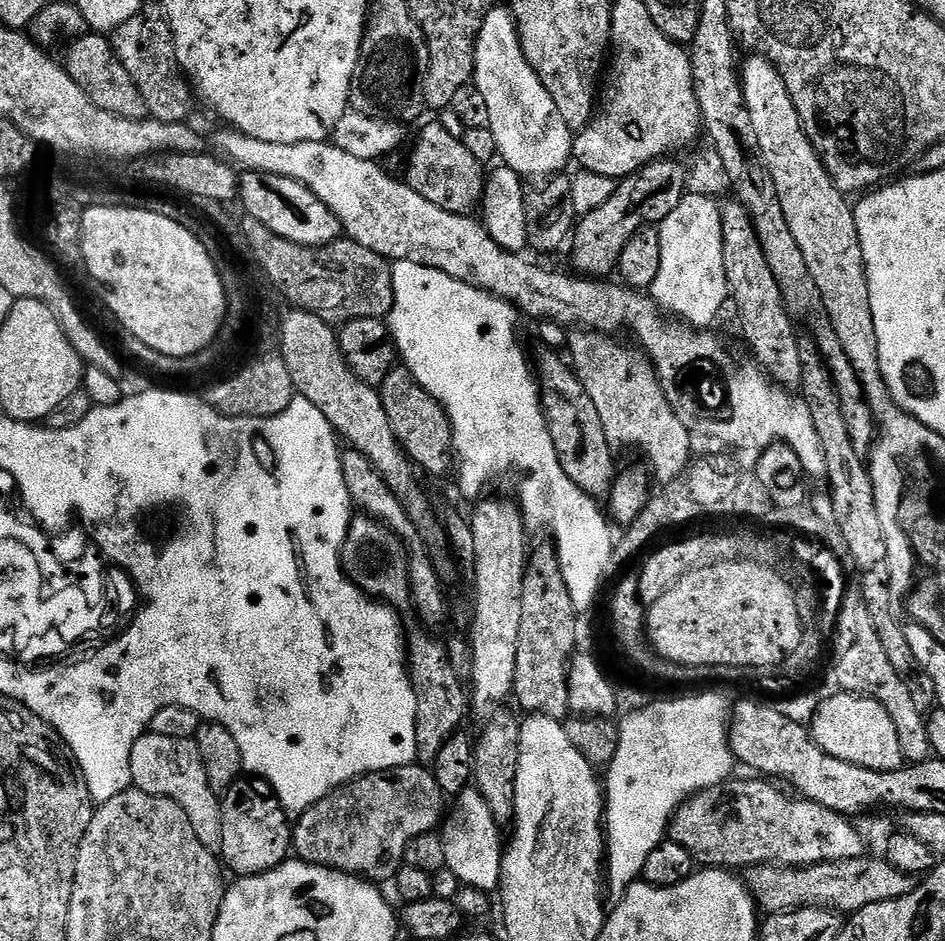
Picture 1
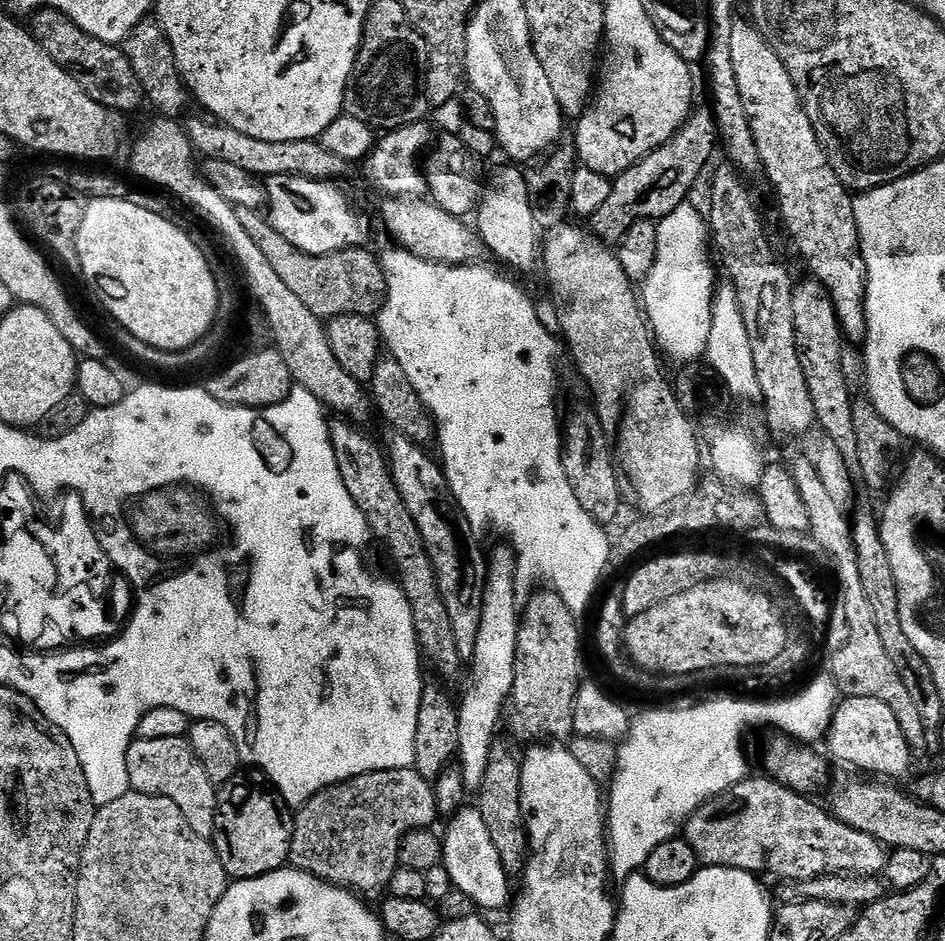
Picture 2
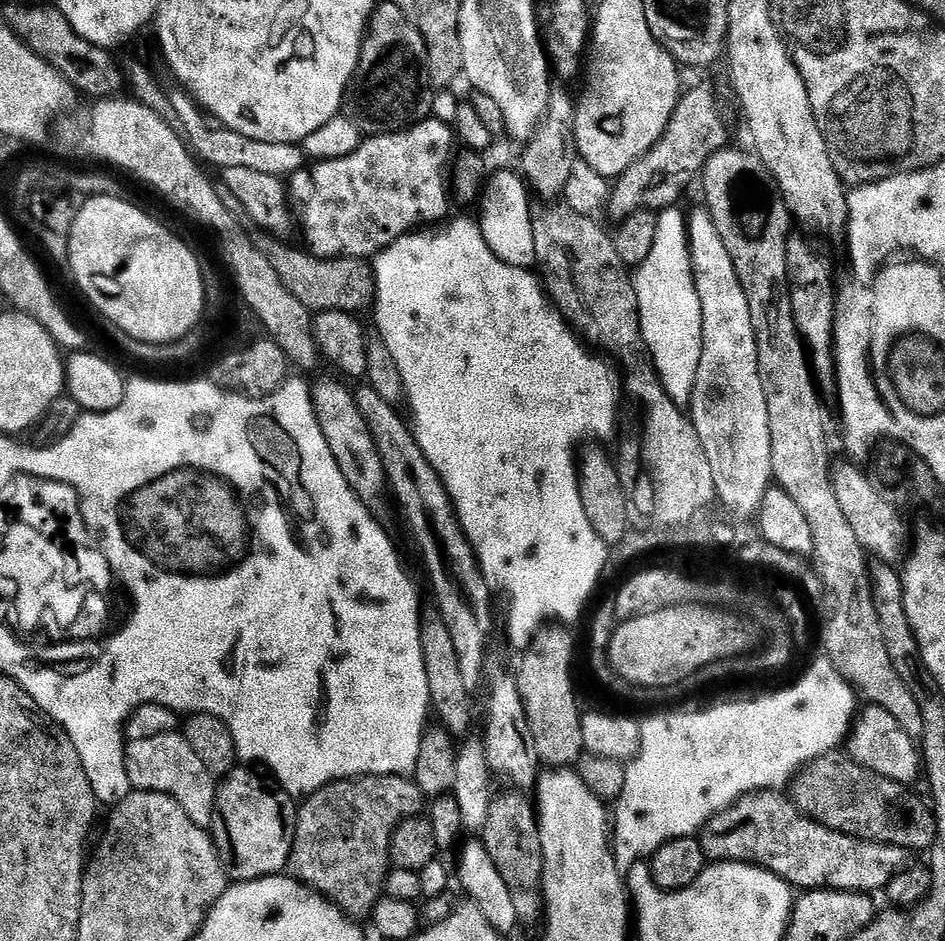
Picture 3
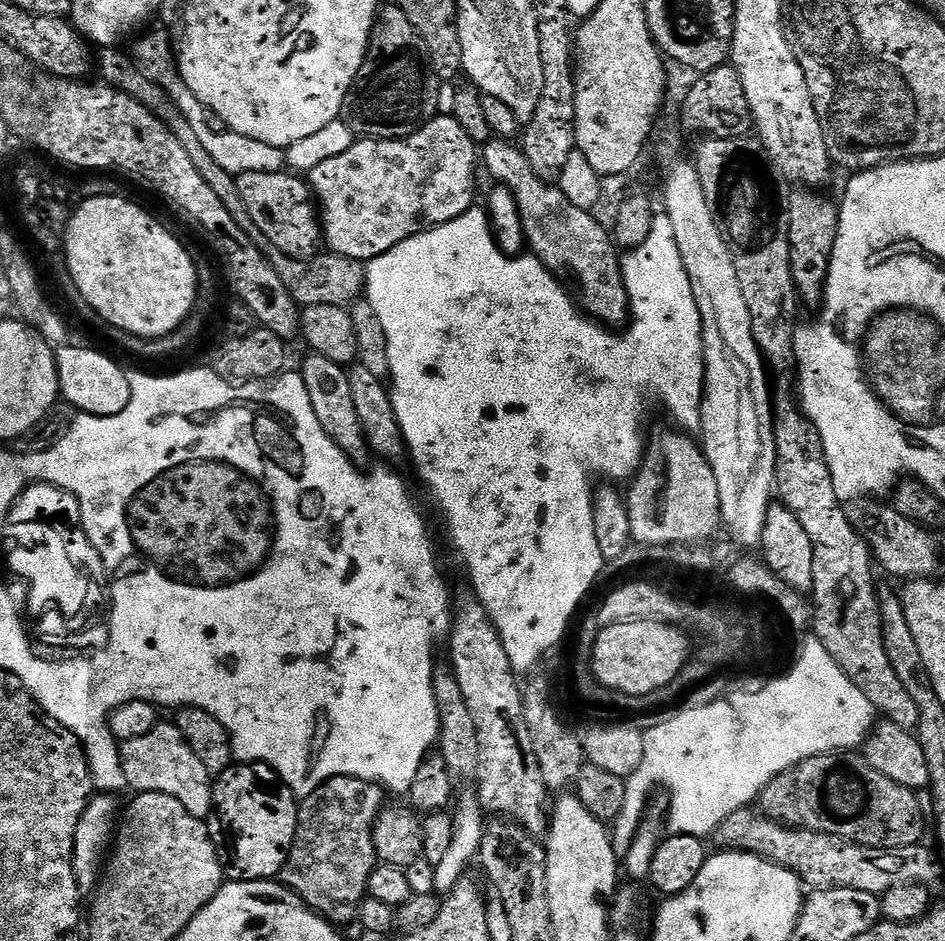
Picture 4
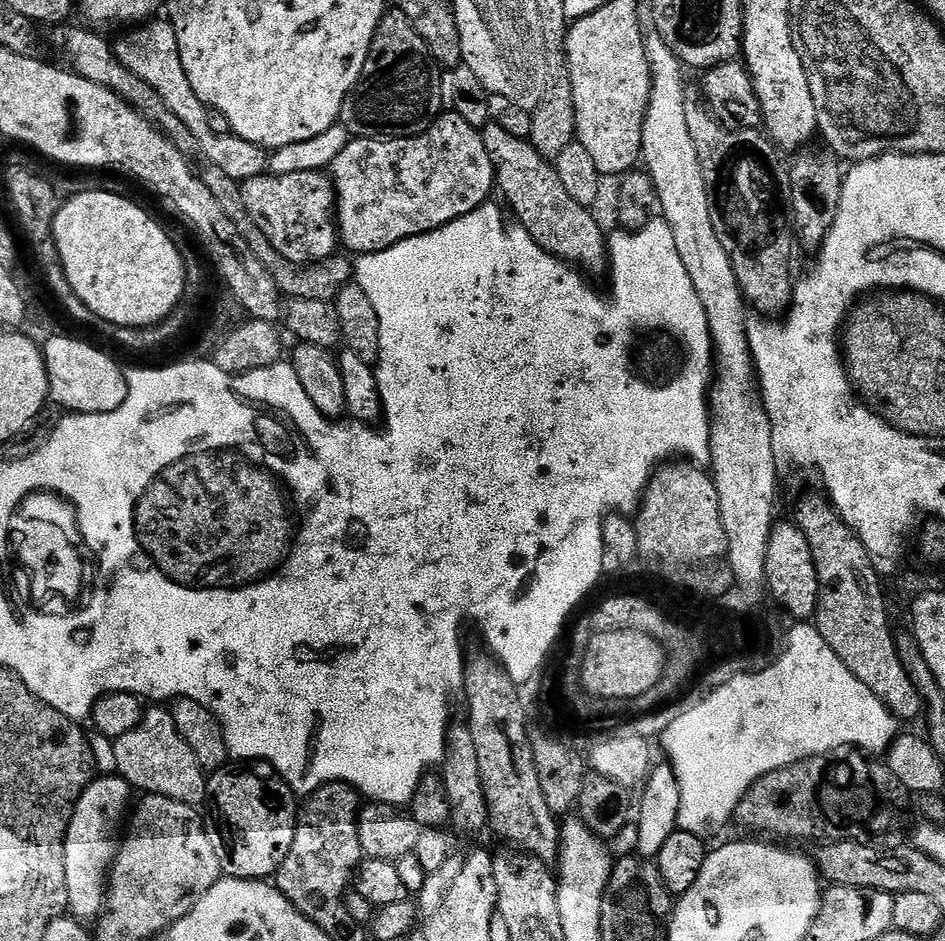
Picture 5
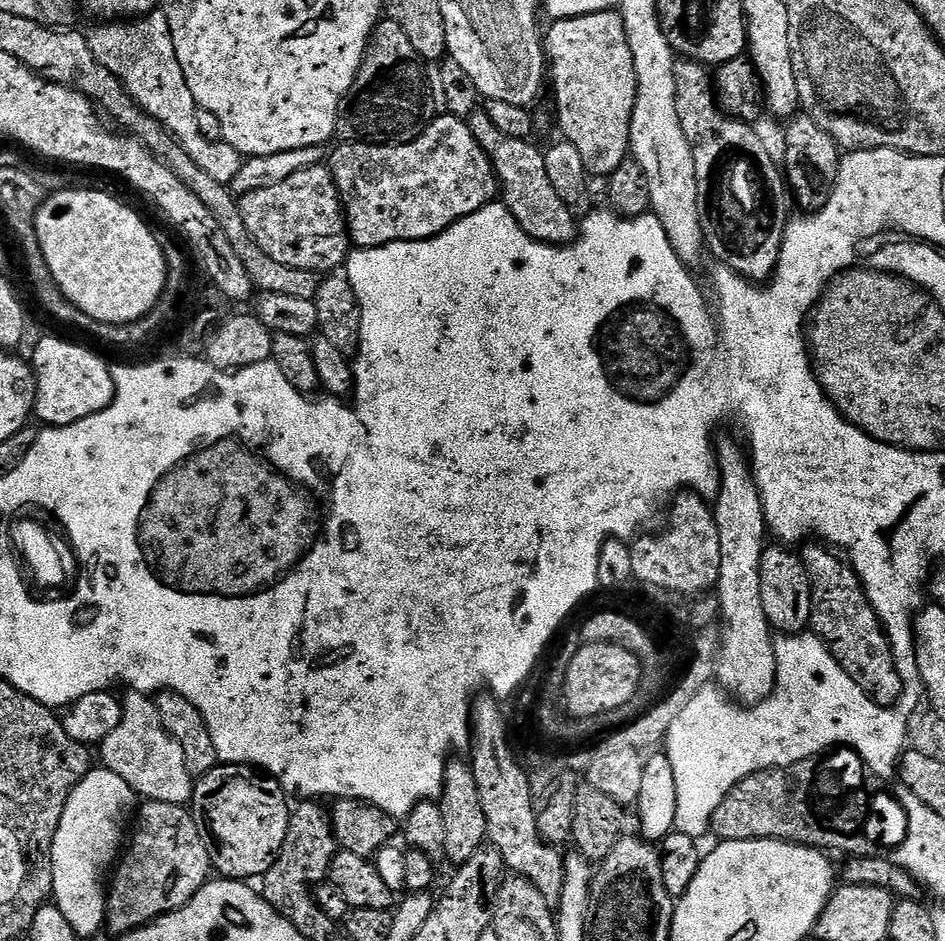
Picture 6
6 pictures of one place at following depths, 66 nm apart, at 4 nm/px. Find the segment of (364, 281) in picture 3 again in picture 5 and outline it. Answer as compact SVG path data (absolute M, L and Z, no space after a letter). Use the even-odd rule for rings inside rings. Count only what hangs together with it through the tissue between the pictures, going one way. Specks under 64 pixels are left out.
M210 168L207 169L207 171L203 173L207 188L220 200L229 218L236 224L237 231L239 231L240 236L247 242L253 257L264 267L270 268L272 277L276 280L276 286L280 289L281 293L283 293L285 297L294 300L306 298L307 300L335 301L339 292L353 279L353 261L351 259L349 261L343 260L343 255L337 254L331 256L329 260L323 260L317 264L305 264L303 266L280 262L277 252L268 246L265 235L257 229L256 224L249 219L243 206L240 205L240 193L237 181L228 178L226 174L222 174L221 171L216 169Z

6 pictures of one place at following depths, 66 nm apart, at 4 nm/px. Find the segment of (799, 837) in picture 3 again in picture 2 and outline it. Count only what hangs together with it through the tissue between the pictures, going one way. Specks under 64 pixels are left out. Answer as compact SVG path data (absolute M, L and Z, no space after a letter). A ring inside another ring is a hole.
M749 775L738 782L729 792L707 800L696 813L688 819L682 829L683 839L694 846L701 865L710 868L733 868L753 874L769 872L783 882L813 880L819 876L858 876L879 877L884 870L884 863L889 858L885 845L875 840L870 834L862 834L849 824L837 820L825 807L819 808L815 799L800 795L779 781L767 775Z

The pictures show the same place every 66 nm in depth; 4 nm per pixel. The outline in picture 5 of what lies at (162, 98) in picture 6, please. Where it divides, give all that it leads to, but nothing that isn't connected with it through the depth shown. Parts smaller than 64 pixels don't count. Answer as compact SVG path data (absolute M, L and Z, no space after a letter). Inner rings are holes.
M156 18L132 31L136 32L122 37L118 42L115 41L116 59L126 70L132 71L136 76L140 76L156 94L161 97L163 95L169 96L169 100L166 102L167 107L188 128L194 129L199 151L208 155L210 162L208 164L213 169L221 171L222 174L226 174L228 178L237 182L243 182L255 176L263 175L266 170L265 149L258 147L254 142L246 142L242 138L231 134L215 136L206 125L196 125L198 101L192 89L188 87L187 78L180 71L180 56L177 53L176 35L171 23L167 19Z

